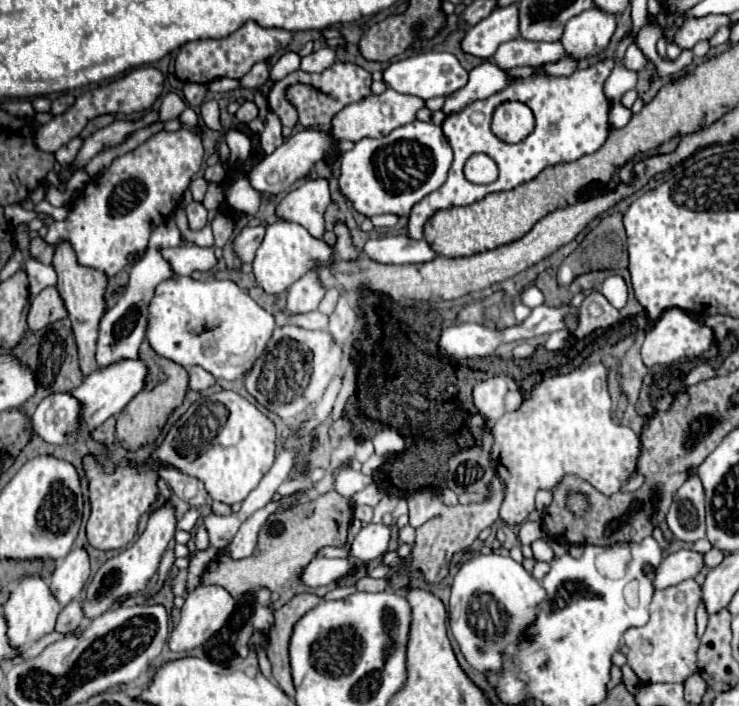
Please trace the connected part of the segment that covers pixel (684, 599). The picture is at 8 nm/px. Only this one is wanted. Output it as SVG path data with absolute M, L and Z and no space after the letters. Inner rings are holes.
M687 579L681 581L679 585L661 589L653 593L653 601L651 601L651 619L647 625L643 627L631 627L629 631L625 631L625 645L629 647L627 651L627 665L635 671L637 679L641 685L645 683L683 683L689 675L693 675L697 671L697 647L699 647L699 639L697 639L697 627L695 627L695 609L701 601L701 587L697 585L695 579Z

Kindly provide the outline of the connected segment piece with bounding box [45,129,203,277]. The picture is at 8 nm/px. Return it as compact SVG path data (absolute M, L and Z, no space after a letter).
M159 131L135 151L117 157L101 177L89 181L75 203L77 209L73 205L65 221L51 223L45 241L69 241L81 265L115 277L127 265L127 255L143 251L153 229L175 213L201 163L203 145L195 131Z

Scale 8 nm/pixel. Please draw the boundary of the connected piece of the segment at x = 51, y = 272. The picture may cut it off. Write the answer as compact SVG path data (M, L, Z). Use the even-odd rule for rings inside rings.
M33 257L25 259L25 273L29 277L29 293L35 297L41 289L57 283L57 273L51 265L41 265Z

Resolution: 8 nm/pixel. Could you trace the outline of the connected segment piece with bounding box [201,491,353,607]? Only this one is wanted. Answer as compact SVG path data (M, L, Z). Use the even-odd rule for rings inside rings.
M329 491L323 497L317 497L317 501L307 501L293 509L273 513L273 515L269 515L267 523L263 525L261 533L259 533L259 543L251 557L233 561L225 555L217 555L217 559L211 561L205 569L205 573L201 575L201 583L203 585L221 585L233 597L265 587L269 591L279 593L277 607L283 607L297 593L313 591L315 595L325 595L327 591L337 587L337 581L323 589L311 589L301 583L301 571L309 565L311 559L317 557L319 549L329 547L329 545L331 547L345 545L351 519L353 519L353 511L351 511L349 499L337 495L335 491Z

